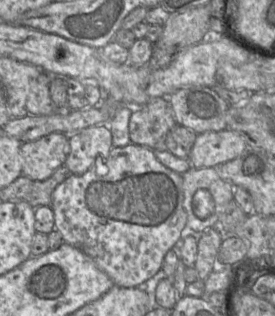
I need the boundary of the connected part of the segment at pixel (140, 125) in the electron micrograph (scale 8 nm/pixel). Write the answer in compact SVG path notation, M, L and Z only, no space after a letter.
M156 97L136 107L129 120L131 143L153 150L166 150L166 137L177 125L168 98Z

